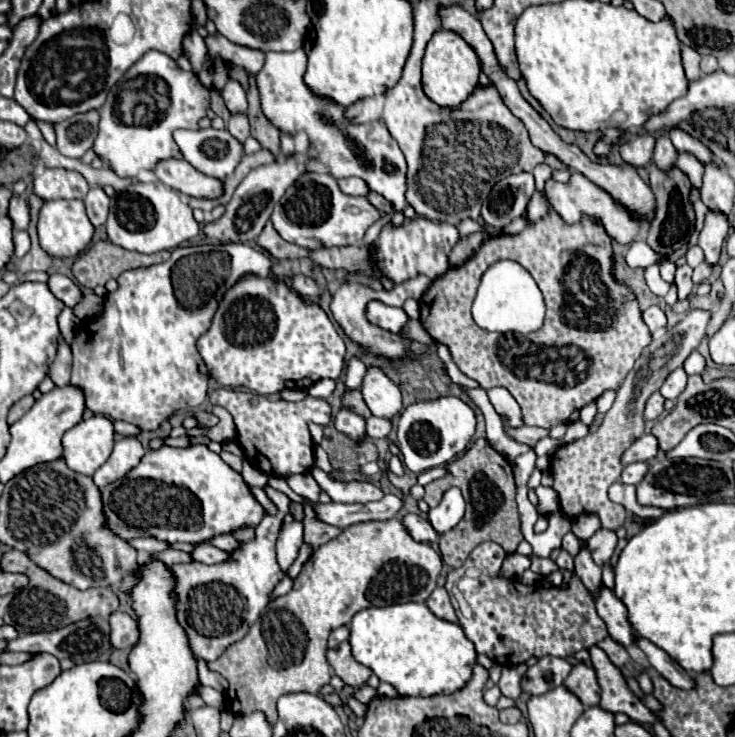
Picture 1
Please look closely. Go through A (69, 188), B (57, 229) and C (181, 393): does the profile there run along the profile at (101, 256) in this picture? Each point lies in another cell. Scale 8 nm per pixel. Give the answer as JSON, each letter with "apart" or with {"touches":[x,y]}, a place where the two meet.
{"A":"apart","B":{"touches":[84,251]},"C":{"touches":[145,266]}}

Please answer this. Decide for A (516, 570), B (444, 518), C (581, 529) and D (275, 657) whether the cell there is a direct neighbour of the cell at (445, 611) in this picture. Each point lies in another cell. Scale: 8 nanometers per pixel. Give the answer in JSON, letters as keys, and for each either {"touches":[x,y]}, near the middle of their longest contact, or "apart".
{"A":"apart","B":"apart","C":"apart","D":{"touches":[429,594]}}

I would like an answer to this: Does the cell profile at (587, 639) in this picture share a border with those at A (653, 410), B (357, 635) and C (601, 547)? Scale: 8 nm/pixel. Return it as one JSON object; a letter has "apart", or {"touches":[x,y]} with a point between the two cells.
{"A":"apart","B":{"touches":[467,636]},"C":"apart"}

